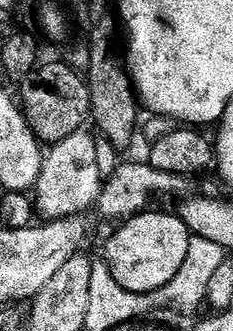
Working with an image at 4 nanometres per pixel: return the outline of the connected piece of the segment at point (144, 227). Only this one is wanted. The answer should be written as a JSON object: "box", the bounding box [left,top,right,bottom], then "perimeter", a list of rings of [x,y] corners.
{"box":[105,212,192,293],"perimeter":[[[144,212],[136,218],[128,218],[107,242],[105,259],[113,280],[131,293],[149,293],[165,288],[176,276],[188,255],[192,233],[183,219],[171,214]]]}

